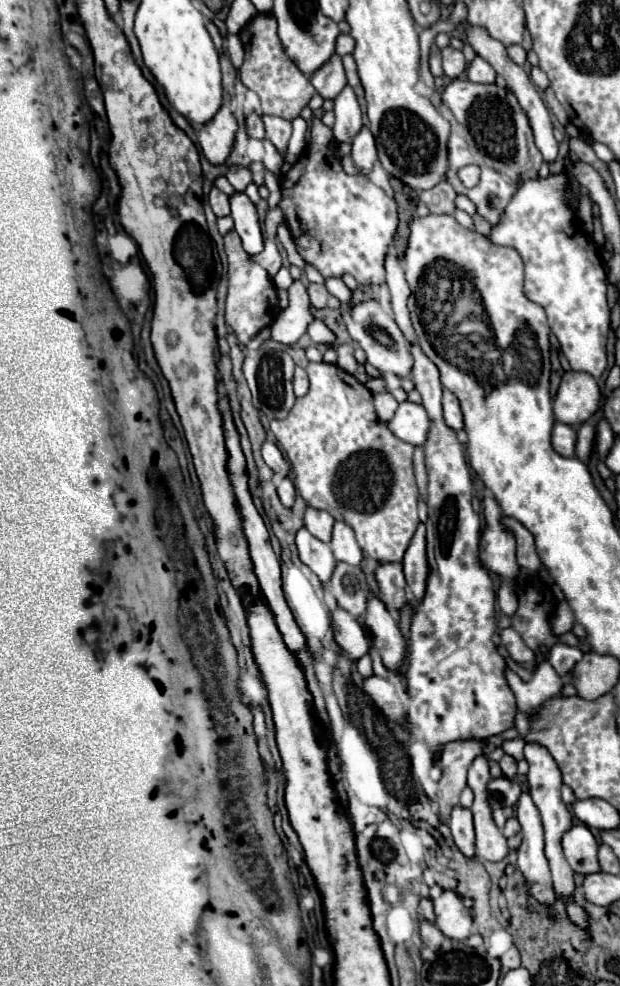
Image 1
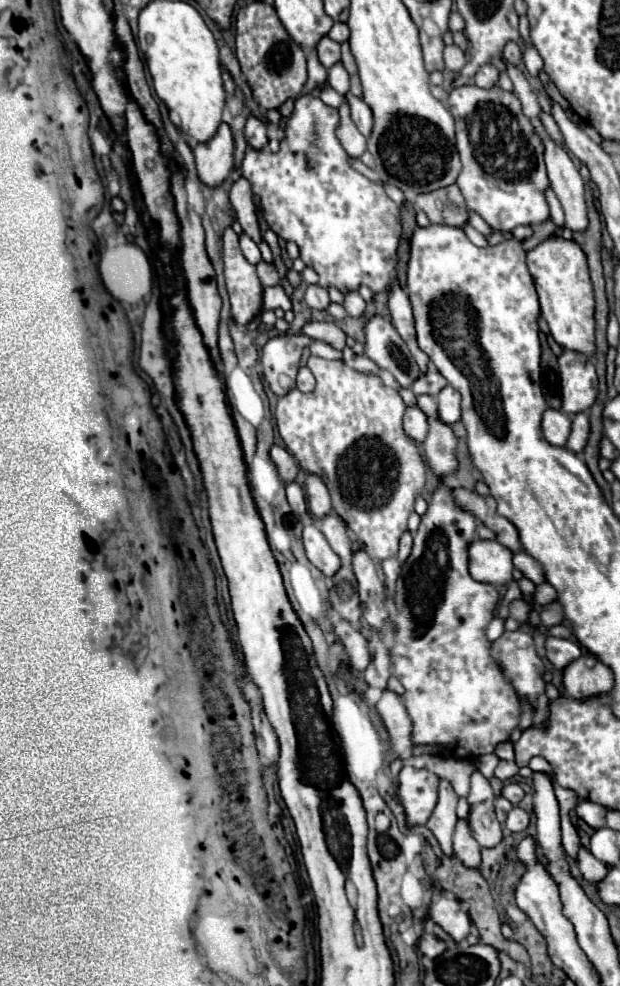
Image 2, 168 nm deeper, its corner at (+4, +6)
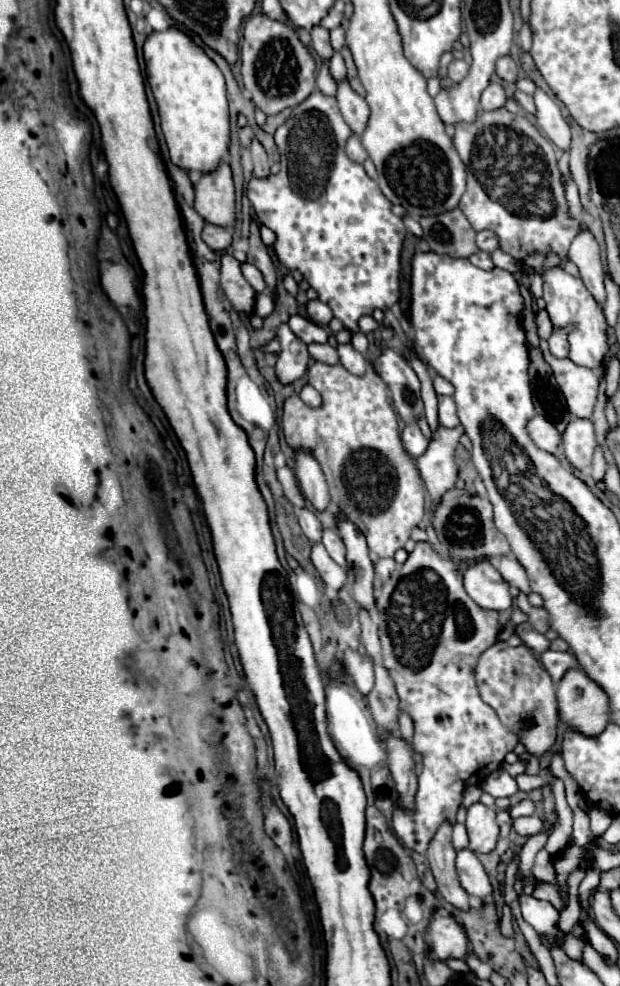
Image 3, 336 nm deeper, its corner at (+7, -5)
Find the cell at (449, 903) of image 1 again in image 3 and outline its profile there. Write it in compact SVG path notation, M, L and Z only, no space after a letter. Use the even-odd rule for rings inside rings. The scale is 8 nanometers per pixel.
M450 915L436 917L430 921L428 943L440 961L464 959L468 953L468 937Z

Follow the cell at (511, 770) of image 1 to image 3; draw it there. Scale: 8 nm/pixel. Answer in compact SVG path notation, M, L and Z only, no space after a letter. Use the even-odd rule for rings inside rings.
M500 767L498 771L494 771L484 779L482 791L490 793L492 797L510 797L518 791L518 785L516 785L516 779L510 777L504 767Z

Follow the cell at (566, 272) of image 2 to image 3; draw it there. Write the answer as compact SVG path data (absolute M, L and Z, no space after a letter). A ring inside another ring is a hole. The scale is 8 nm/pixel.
M556 329L552 335L550 335L550 339L548 339L548 343L550 343L550 353L554 355L554 357L568 357L568 341L566 341L566 335L568 335L568 329Z

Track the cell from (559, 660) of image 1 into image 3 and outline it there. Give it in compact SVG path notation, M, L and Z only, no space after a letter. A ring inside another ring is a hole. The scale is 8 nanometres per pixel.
M548 649L548 651L544 651L544 653L540 655L540 661L542 661L542 665L546 667L546 671L550 673L550 677L552 677L554 683L558 683L568 669L578 667L578 661L576 661L576 657L574 657L570 651L560 653L560 651Z

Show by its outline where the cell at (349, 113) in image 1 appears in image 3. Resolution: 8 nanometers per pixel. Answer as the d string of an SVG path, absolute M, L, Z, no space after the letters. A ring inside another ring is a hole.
M352 135L352 137L348 139L348 143L346 143L346 155L348 155L352 161L356 161L356 163L364 163L364 161L368 159L368 153L366 153L366 149L362 147L358 135Z

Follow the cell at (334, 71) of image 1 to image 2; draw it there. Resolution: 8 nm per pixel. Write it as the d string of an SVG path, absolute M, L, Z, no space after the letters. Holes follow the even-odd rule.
M325 36L319 44L317 44L317 56L319 56L319 62L325 66L325 68L331 68L335 66L341 56L339 56L339 44L333 42L329 36Z

